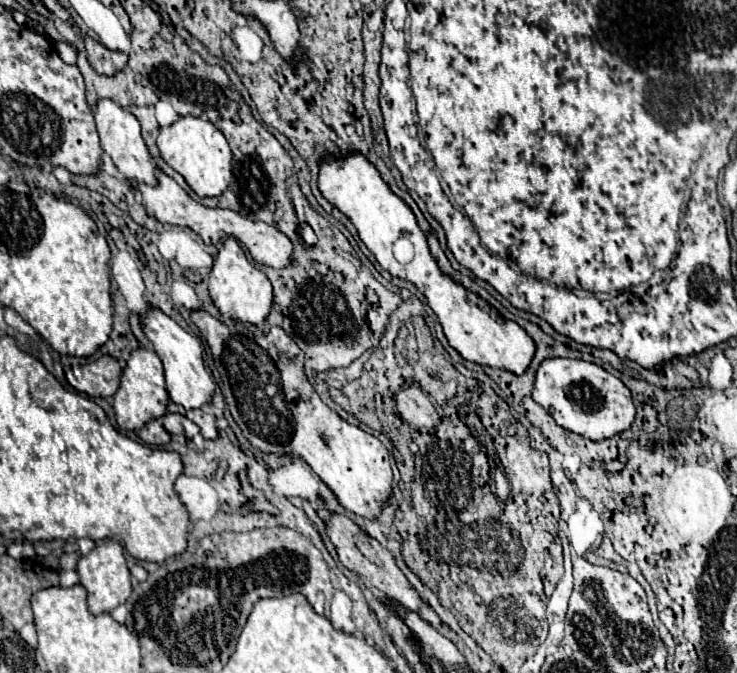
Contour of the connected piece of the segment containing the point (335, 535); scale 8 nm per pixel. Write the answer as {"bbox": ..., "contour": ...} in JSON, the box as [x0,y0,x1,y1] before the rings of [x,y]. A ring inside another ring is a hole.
{"bbox":[324,513,426,615],"contour":[[[330,513],[330,517],[324,521],[326,523],[326,535],[332,541],[332,545],[336,547],[336,553],[342,561],[344,567],[348,567],[350,571],[358,573],[362,577],[362,581],[368,587],[374,587],[376,591],[380,591],[382,595],[386,595],[388,599],[400,603],[402,607],[416,611],[418,615],[422,605],[426,603],[420,593],[410,585],[410,581],[404,577],[404,573],[398,569],[392,553],[388,549],[384,549],[376,539],[372,539],[366,531],[362,531],[354,521],[350,521],[346,515],[338,515],[338,513]]]}

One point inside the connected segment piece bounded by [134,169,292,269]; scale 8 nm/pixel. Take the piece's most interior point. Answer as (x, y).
(167, 202)

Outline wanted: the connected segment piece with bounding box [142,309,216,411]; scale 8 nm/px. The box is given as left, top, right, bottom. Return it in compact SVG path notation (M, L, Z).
M148 309L148 315L142 317L144 333L152 341L154 351L164 363L164 377L166 377L166 391L176 405L182 405L186 411L202 409L206 403L212 401L214 395L214 381L204 369L202 361L202 345L190 333L186 333L176 321L164 315L160 309Z

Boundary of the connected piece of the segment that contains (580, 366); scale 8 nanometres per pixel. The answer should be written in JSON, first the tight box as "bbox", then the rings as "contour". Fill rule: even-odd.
{"bbox":[532,359,636,441],"contour":[[[546,359],[536,373],[532,399],[542,405],[560,427],[590,441],[610,439],[630,429],[636,413],[630,389],[618,377],[600,365],[580,359]]]}

